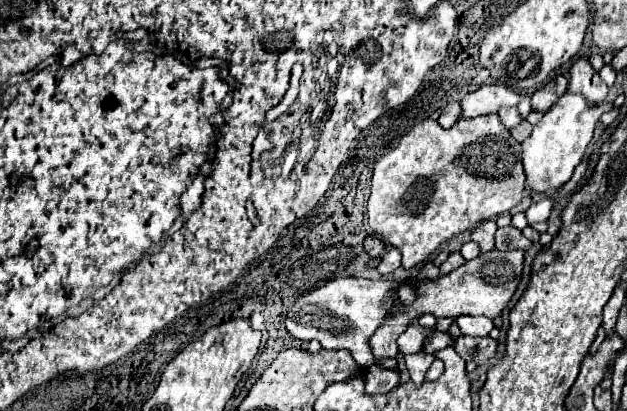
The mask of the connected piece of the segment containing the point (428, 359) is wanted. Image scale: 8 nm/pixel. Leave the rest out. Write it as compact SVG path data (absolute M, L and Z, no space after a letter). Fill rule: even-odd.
M422 350L416 354L404 355L403 358L405 360L410 379L416 387L420 387L423 383L425 373L435 360L435 356Z

